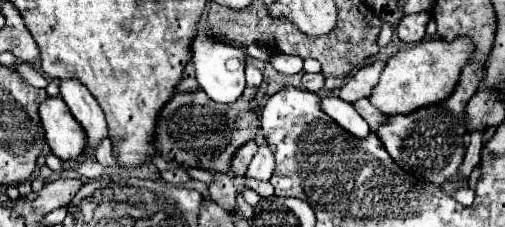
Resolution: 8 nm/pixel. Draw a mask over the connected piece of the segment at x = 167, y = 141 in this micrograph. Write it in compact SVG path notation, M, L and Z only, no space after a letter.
M202 89L196 93L176 93L158 113L156 129L154 129L154 145L162 157L168 161L190 165L208 171L228 171L230 159L234 151L250 141L256 139L258 133L258 115L254 109L248 109L248 101L256 95L256 89L242 95L240 103L222 105L212 101Z

